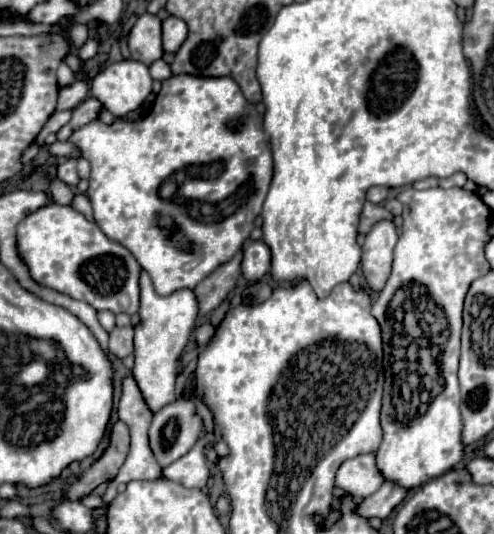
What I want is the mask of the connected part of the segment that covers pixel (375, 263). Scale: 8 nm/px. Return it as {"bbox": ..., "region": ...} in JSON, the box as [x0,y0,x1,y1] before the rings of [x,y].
{"bbox":[362,221,398,291],"region":[[[378,221],[362,245],[362,273],[370,291],[382,291],[390,277],[392,251],[398,243],[398,233],[392,221]]]}

